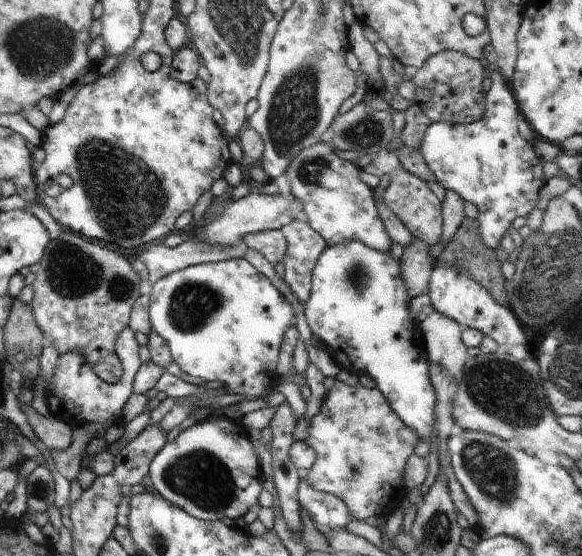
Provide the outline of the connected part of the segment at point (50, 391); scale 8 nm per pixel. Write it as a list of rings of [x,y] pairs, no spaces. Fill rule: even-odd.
[[[129,327],[124,328],[120,332],[116,339],[115,351],[121,358],[122,368],[124,372],[117,382],[109,383],[104,381],[100,375],[95,371],[93,367],[84,357],[84,353],[81,351],[67,351],[59,355],[56,369],[54,372],[54,379],[51,379],[50,387],[47,388],[47,403],[53,416],[59,420],[72,419],[72,422],[67,424],[71,426],[77,426],[77,421],[81,420],[79,424],[85,423],[107,423],[122,424],[126,422],[122,416],[125,416],[125,408],[129,408],[129,400],[133,400],[133,385],[136,383],[137,371],[141,368],[141,340],[137,340],[137,332],[133,332]]]

